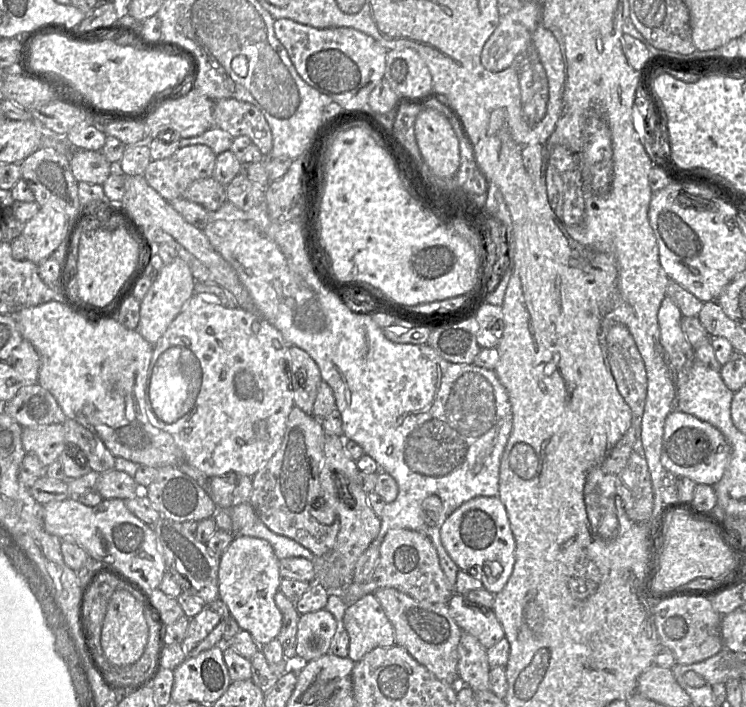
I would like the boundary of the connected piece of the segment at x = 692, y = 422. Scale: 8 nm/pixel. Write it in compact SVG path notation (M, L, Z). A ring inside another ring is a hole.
M678 409L667 416L661 450L661 464L667 471L677 477L688 477L696 484L714 486L722 478L730 457L730 445L711 424Z

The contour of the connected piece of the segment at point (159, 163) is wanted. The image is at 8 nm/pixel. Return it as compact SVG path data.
M202 144L179 148L170 157L152 160L145 169L143 176L147 183L166 201L182 198L183 192L196 180L210 178L213 175L217 155L213 150Z

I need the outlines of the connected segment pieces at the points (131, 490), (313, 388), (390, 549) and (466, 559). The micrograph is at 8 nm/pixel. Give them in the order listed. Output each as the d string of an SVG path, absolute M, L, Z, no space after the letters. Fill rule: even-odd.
M111 469L100 474L97 492L103 499L125 500L136 497L141 492L141 488L134 477L126 472Z
M289 345L292 361L292 390L294 405L312 415L313 404L322 381L315 361L303 349Z
M390 529L381 545L376 567L362 583L352 581L339 593L349 603L380 588L395 588L420 602L448 604L455 593L440 567L437 552L427 536L408 529Z
M478 496L463 503L441 525L440 538L460 570L480 580L493 595L504 588L513 572L516 543L505 506L498 496Z

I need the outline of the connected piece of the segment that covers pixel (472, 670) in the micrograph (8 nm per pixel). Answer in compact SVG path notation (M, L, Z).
M462 631L458 645L459 681L474 691L489 690L490 665L487 653L477 638Z

